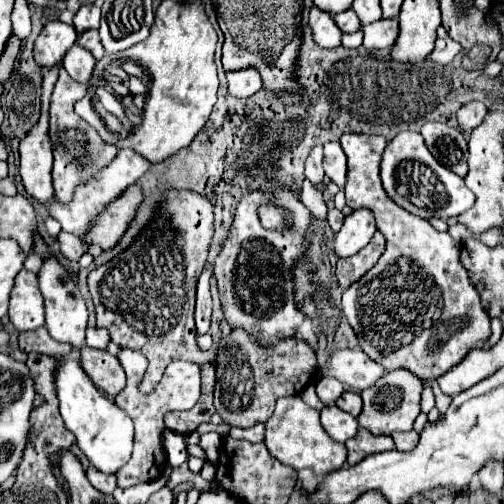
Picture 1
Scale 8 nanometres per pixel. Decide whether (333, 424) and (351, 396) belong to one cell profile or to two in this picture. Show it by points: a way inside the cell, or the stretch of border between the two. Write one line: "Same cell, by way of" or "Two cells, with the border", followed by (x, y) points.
Two cells, with the border (335, 404), (340, 409), (342, 409), (342, 411), (346, 411), (346, 413), (350, 413), (350, 415), (353, 415), (355, 418), (357, 418)

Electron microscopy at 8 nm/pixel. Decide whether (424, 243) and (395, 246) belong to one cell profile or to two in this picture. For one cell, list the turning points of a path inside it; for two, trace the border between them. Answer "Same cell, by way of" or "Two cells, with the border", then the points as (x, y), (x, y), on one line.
Same cell, by way of (410, 239)

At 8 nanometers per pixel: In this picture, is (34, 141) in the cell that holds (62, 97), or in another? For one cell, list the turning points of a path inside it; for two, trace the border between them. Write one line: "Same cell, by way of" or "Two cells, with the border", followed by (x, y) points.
Two cells, with the border (55, 198), (52, 179), (53, 149), (49, 138), (49, 104), (62, 67)

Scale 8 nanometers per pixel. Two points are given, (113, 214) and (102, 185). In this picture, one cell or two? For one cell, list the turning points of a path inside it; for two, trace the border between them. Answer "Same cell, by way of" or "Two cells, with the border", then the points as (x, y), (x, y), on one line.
Two cells, with the border (95, 221), (97, 216), (101, 214), (102, 209), (106, 208), (106, 205), (117, 200), (127, 188), (136, 184)

